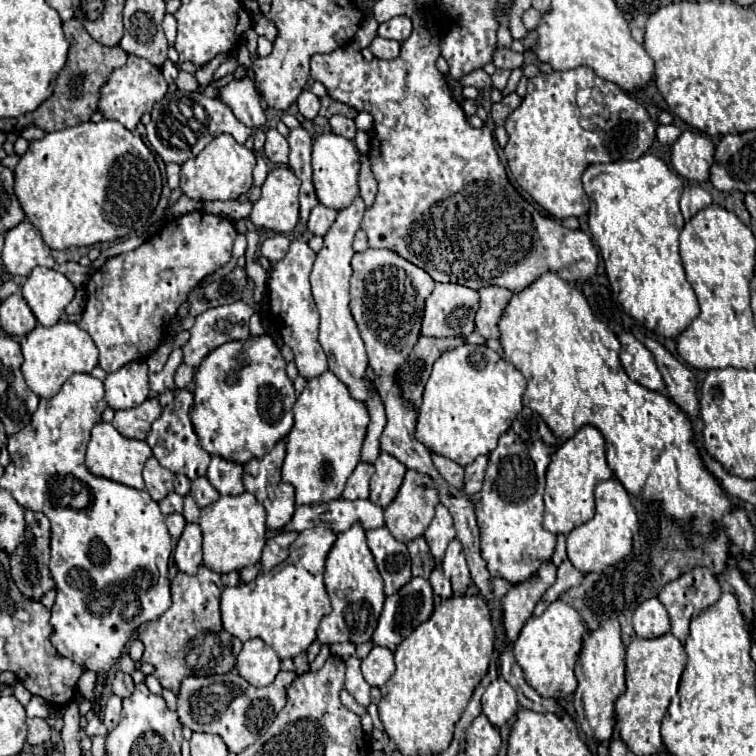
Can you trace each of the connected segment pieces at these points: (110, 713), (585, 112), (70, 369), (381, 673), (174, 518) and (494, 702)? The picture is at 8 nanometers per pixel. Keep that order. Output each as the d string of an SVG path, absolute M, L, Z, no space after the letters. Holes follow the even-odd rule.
M111 695L105 705L105 711L103 711L103 723L109 731L113 731L117 727L119 715L121 715L121 699L117 695Z
M577 67L529 79L527 95L505 121L509 141L503 151L521 189L545 211L557 219L581 217L589 211L589 199L581 187L585 167L599 161L639 159L655 141L655 129L657 123L647 109L621 87L601 79L591 67ZM579 91L589 93L587 101L579 101Z
M59 321L53 327L37 325L31 333L21 337L21 349L23 349L23 365L21 373L33 393L43 399L51 399L57 395L61 385L75 373L91 373L93 367L97 367L97 347L93 339L79 329L75 323Z
M373 647L371 653L361 659L361 671L365 681L371 687L383 687L387 683L387 679L393 675L395 671L395 663L393 663L393 653L385 647Z
M171 513L165 517L165 523L167 523L167 529L171 533L173 539L179 539L181 533L183 533L183 527L185 527L185 519L181 513Z
M497 675L497 679L489 683L489 687L481 697L483 713L495 727L501 727L503 723L507 723L515 715L517 705L519 703L517 703L515 689L501 675Z

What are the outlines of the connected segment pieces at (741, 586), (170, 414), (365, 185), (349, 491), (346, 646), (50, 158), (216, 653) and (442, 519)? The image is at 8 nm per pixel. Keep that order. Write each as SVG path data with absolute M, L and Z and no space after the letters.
M543 273L523 291L513 293L499 319L499 333L503 357L527 379L523 405L539 413L549 425L549 429L555 433L555 437L567 441L583 425L597 427L605 437L607 465L631 495L637 495L647 501L659 501L665 515L681 525L695 517L693 529L703 535L709 535L715 525L727 527L731 539L731 553L727 559L725 579L735 587L743 617L747 623L751 623L751 605L755 591L747 585L743 573L735 567L737 557L751 557L755 551L755 531L747 519L745 509L735 509L735 513L731 513L731 501L719 487L717 479L705 469L697 449L691 443L693 427L689 417L685 417L685 413L681 413L681 409L677 409L677 405L673 405L673 401L669 401L669 397L665 397L663 393L653 393L627 377L619 363L619 341L615 333L593 315L585 295L579 289L571 287L567 281L563 281L559 275Z
M179 389L175 393L175 399L163 409L161 417L153 423L149 435L147 435L147 445L153 449L153 457L169 471L187 475L189 479L203 477L209 467L211 455L199 445L197 433L193 429L193 423L189 419L189 409L193 405L193 393L187 389Z
M361 155L359 189L361 189L361 199L365 201L365 209L371 209L371 205L375 203L375 195L377 195L377 181L369 169L369 159L365 155Z
M359 463L353 471L353 475L349 477L345 491L343 491L343 499L355 501L355 499L367 499L369 497L369 477L373 475L373 465L369 463Z
M349 641L347 643L335 643L335 645L331 645L331 653L341 657L341 659L347 659L355 653L355 643L349 643Z
M119 121L81 123L31 141L15 167L15 195L29 223L51 249L69 249L137 235L161 195L155 155Z
M201 565L195 575L177 573L171 581L173 605L157 621L149 621L137 629L137 639L145 645L141 661L155 667L153 675L165 689L177 693L181 677L185 675L227 673L233 669L233 637L223 631L219 615L219 595L223 587L221 575L205 565Z
M437 505L435 507L435 517L429 525L429 529L425 531L425 541L437 561L437 565L441 563L441 557L449 545L451 539L455 539L455 527L453 527L453 517L449 513L449 509L445 505Z

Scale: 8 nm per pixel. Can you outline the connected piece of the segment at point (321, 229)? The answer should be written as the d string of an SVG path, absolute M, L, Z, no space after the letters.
M317 203L313 209L311 209L311 215L307 219L307 229L313 233L313 235L325 235L331 227L331 223L335 221L337 217L337 211L335 209L329 209L325 207L323 203Z

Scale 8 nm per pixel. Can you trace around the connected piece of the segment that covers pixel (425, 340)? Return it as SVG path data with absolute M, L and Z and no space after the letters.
M419 337L411 351L411 357L395 373L395 383L401 389L401 397L413 409L419 409L421 405L423 389L437 357L441 357L447 349L455 349L457 345L463 345L463 337Z

